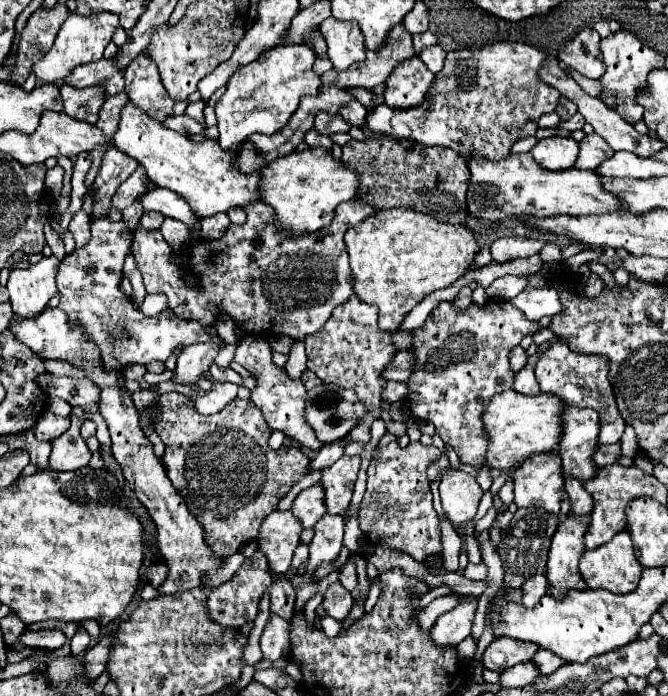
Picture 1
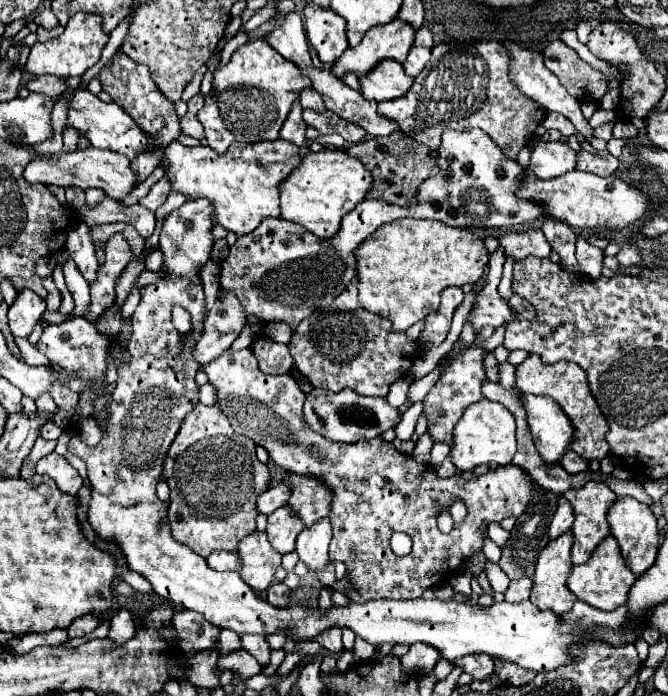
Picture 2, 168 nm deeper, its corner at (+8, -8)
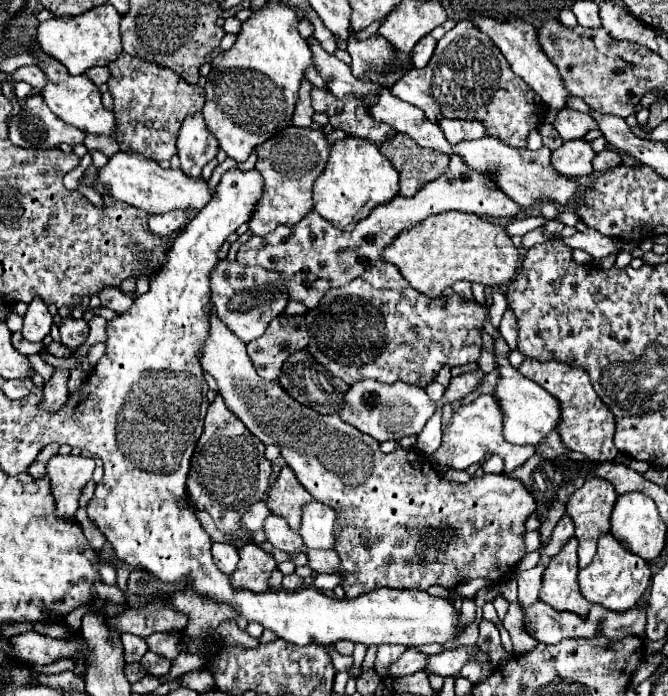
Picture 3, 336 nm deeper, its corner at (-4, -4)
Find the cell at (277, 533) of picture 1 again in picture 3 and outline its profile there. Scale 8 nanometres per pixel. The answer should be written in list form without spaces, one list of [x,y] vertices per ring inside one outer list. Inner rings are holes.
[[[246,544],[240,552],[240,562],[230,574],[232,588],[246,588],[250,592],[268,590],[268,578],[276,570],[272,554],[264,552],[256,544]]]

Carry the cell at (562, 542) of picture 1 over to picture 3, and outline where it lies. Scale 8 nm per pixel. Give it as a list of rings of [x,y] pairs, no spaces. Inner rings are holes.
[[[570,538],[566,546],[556,554],[544,570],[540,588],[540,600],[550,604],[558,612],[574,612],[580,618],[588,618],[590,602],[584,600],[578,588],[578,540]]]

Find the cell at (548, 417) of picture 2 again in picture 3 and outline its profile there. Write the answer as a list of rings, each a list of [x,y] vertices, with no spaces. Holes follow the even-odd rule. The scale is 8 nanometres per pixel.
[[[496,354],[494,360],[496,360],[496,368],[500,372],[500,380],[496,384],[494,398],[502,410],[502,416],[504,416],[504,424],[502,424],[504,440],[508,440],[512,444],[520,444],[520,446],[540,444],[548,432],[556,430],[558,416],[560,416],[558,400],[554,400],[554,396],[550,392],[546,392],[536,382],[524,378],[516,368],[512,368],[506,356]]]

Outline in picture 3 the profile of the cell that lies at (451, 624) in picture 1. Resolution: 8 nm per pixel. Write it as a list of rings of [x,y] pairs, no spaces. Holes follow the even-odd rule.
[[[408,648],[400,660],[396,664],[392,664],[392,668],[388,668],[388,676],[390,678],[400,678],[406,674],[414,674],[418,670],[424,670],[426,666],[426,654],[416,652],[414,648]]]

